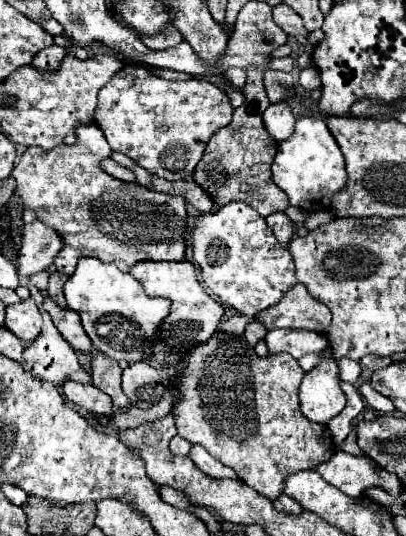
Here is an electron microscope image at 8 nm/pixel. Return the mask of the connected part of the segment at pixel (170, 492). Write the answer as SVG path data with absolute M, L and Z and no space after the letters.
M161 486L161 488L159 488L159 494L161 494L161 498L163 498L167 504L179 506L181 510L193 512L193 506L185 500L185 496L183 496L179 490L173 490L173 488L169 488L169 486Z

